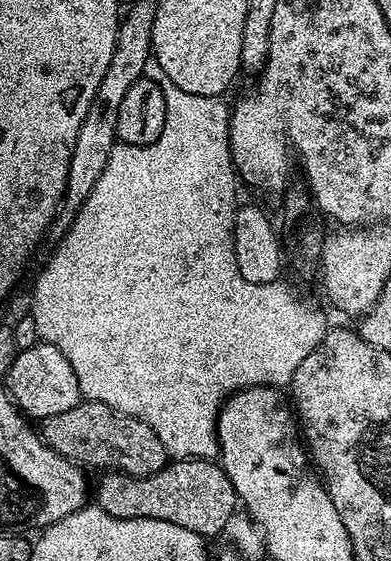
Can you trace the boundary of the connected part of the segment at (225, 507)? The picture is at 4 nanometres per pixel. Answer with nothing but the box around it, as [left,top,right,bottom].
[94,460,238,540]

